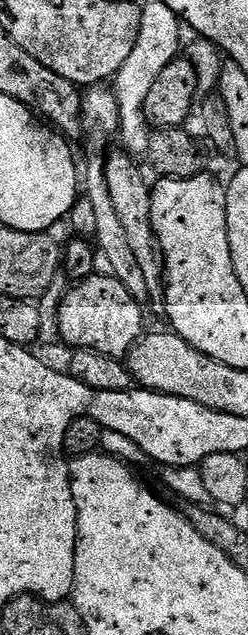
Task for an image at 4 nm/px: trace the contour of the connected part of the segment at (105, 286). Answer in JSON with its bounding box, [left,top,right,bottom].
[60,275,145,361]

